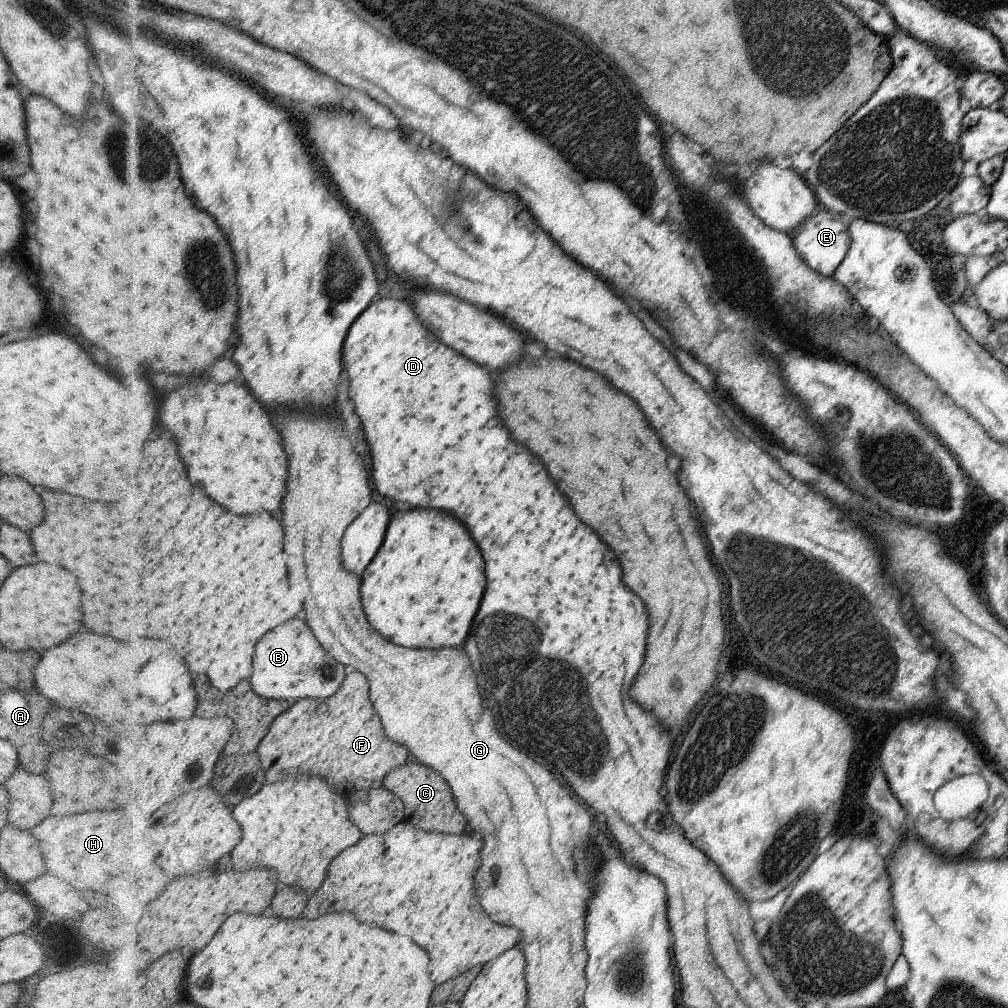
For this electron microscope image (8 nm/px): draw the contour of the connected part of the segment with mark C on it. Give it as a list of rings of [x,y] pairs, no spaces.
[[[406,762],[402,767],[390,772],[382,782],[382,786],[393,792],[405,806],[403,820],[412,826],[424,829],[425,831],[436,831],[437,833],[460,834],[466,828],[466,818],[458,810],[454,796],[444,782],[444,778],[418,764],[418,762]]]

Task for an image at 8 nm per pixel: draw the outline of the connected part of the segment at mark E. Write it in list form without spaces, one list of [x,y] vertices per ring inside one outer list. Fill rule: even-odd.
[[[818,209],[788,234],[801,260],[823,277],[833,276],[851,245],[848,227],[836,216],[836,212],[829,209]]]

